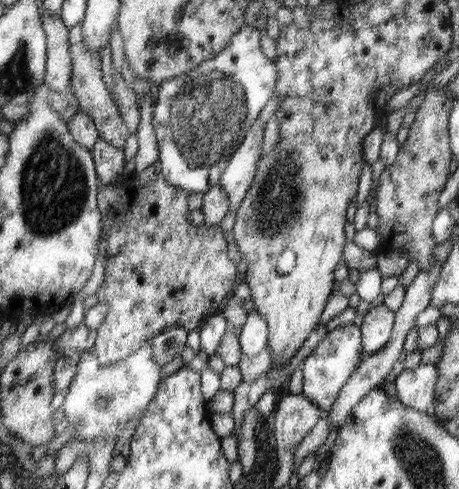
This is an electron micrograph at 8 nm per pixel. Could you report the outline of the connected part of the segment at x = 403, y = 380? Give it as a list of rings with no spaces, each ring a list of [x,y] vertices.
[[[421,363],[414,370],[405,370],[394,379],[396,397],[406,406],[414,407],[428,415],[435,416],[434,389],[436,389],[437,369],[432,364]]]

